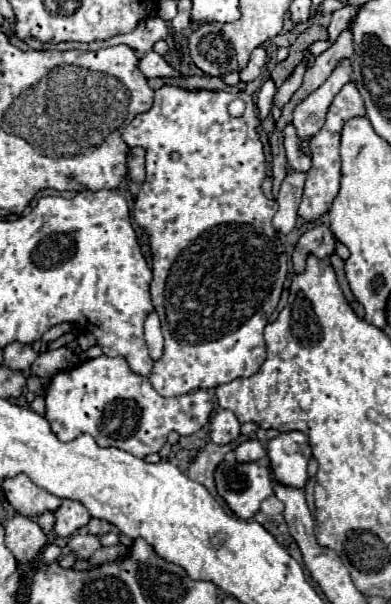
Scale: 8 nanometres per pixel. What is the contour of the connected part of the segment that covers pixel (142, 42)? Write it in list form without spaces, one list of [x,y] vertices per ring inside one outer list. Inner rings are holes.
[[[150,16],[148,20],[142,20],[132,32],[122,34],[122,36],[114,36],[110,40],[102,40],[102,42],[92,42],[92,44],[80,44],[80,42],[62,42],[56,46],[50,44],[42,44],[38,40],[28,38],[28,46],[34,50],[44,50],[44,48],[56,48],[56,50],[98,50],[98,48],[108,48],[108,46],[116,46],[116,44],[126,44],[132,50],[138,52],[138,56],[146,54],[152,50],[154,42],[165,39],[169,33],[167,23],[158,16]]]

